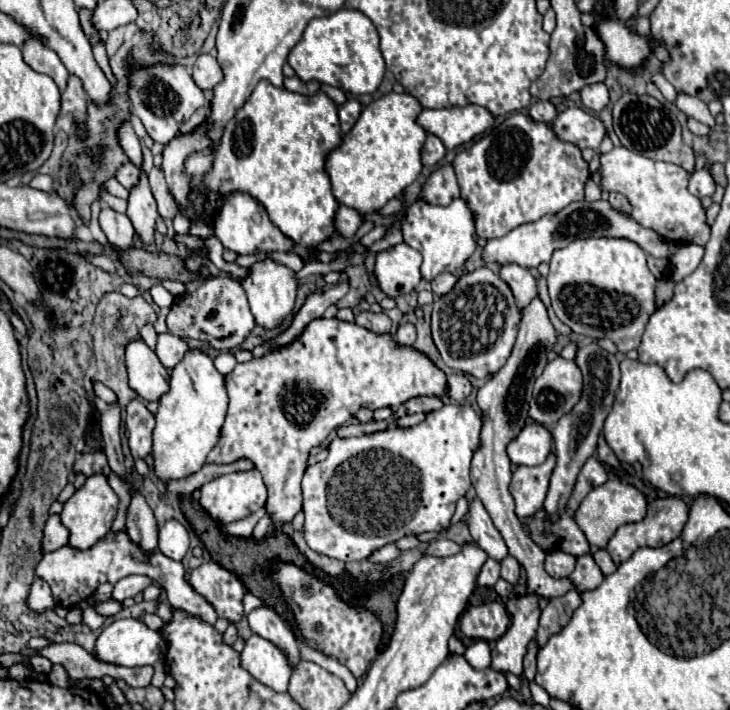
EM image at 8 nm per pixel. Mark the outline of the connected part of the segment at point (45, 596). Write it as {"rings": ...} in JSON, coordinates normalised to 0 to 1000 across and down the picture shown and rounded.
{"rings":[[[49,815],[44,821],[41,838],[38,838],[38,855],[44,861],[63,861],[63,858],[74,858],[77,849],[71,844],[71,832],[66,827],[66,821],[60,815]]]}

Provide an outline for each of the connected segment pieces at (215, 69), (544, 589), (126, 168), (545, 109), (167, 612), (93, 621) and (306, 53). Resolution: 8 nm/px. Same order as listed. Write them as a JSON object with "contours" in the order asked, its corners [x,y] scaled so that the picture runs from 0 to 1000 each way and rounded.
{"contours":[[[[285,75],[271,77],[271,83],[263,94],[263,111],[274,125],[290,125],[304,111],[304,100],[301,100],[299,86]]],[[[732,418],[723,432],[715,438],[715,455],[712,469],[707,477],[707,486],[701,492],[699,506],[690,511],[690,517],[674,528],[663,545],[655,548],[655,573],[660,579],[660,610],[658,610],[658,627],[647,641],[644,655],[644,675],[647,686],[655,697],[655,703],[663,708],[666,720],[671,723],[679,745],[690,756],[699,782],[721,801],[723,807],[723,832],[734,832],[740,841],[767,841],[775,832],[786,830],[786,824],[778,815],[756,815],[745,804],[745,785],[748,779],[726,759],[726,754],[715,745],[715,737],[710,734],[704,723],[704,703],[696,692],[699,675],[701,675],[701,652],[693,638],[693,630],[701,618],[710,615],[715,601],[723,593],[723,568],[729,562],[729,545],[734,531],[742,528],[751,503],[762,486],[762,466],[753,455],[748,430],[740,424],[740,418]]],[[[170,230],[170,232],[159,241],[159,252],[162,252],[173,266],[181,266],[181,258],[186,258],[186,252],[189,252],[189,241],[186,241],[186,235],[181,235],[181,230]]],[[[734,142],[726,151],[726,165],[732,170],[742,170],[742,173],[753,173],[762,165],[762,154],[753,142]]],[[[211,818],[210,824],[221,828],[222,832],[216,844],[216,866],[219,866],[227,877],[233,877],[233,875],[236,875],[236,855],[233,855],[233,849],[230,849],[227,832],[218,821],[214,821],[214,818]]],[[[115,846],[107,849],[107,855],[115,861],[115,877],[118,877],[123,886],[137,886],[137,883],[142,880],[145,869],[137,866],[137,863],[132,863],[132,861],[129,861],[126,855],[121,855]]],[[[463,13],[455,21],[427,27],[414,58],[397,72],[395,89],[414,114],[433,111],[477,128],[482,134],[512,131],[526,108],[526,80],[512,32],[488,13]]]]}

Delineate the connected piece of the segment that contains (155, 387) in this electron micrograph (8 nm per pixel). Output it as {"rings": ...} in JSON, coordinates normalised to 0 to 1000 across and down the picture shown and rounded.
{"rings":[[[195,475],[173,486],[175,542],[200,565],[216,565],[230,551],[230,523]]]}

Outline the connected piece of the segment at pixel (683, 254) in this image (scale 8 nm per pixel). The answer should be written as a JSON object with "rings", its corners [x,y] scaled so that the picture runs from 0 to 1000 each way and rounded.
{"rings":[[[942,342],[937,348],[929,351],[929,356],[918,365],[918,393],[923,399],[929,399],[932,393],[937,393],[940,387],[945,387],[962,368],[964,362],[964,348],[953,345],[953,342]]]}

